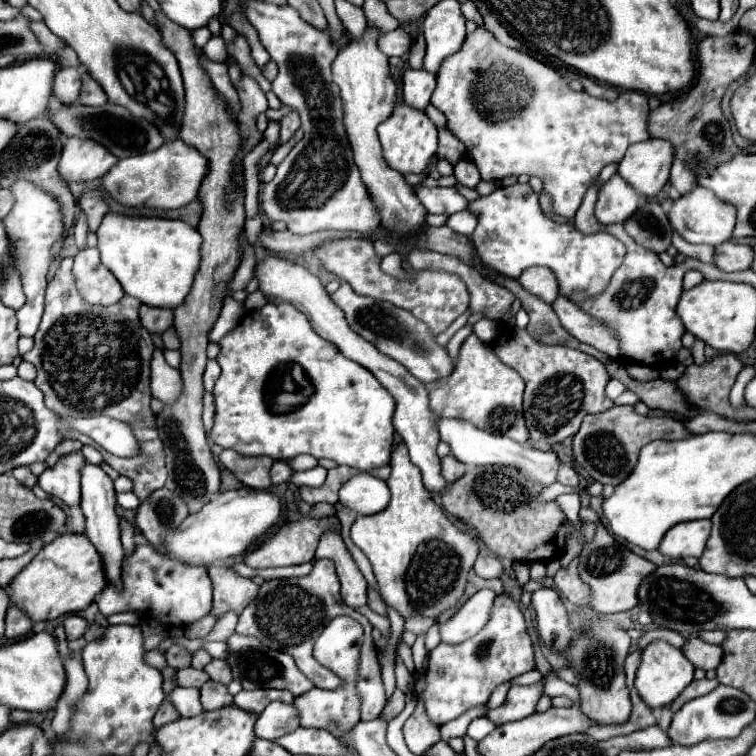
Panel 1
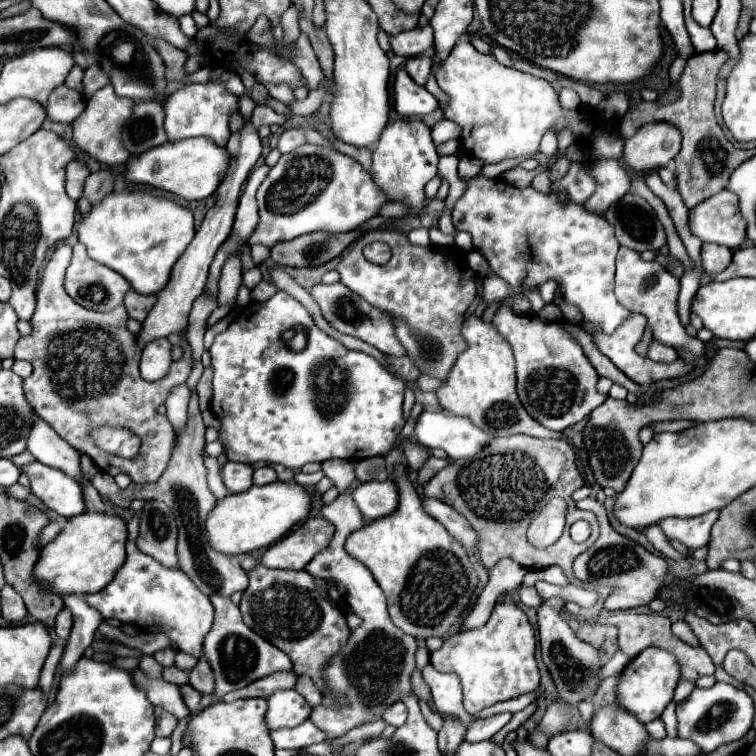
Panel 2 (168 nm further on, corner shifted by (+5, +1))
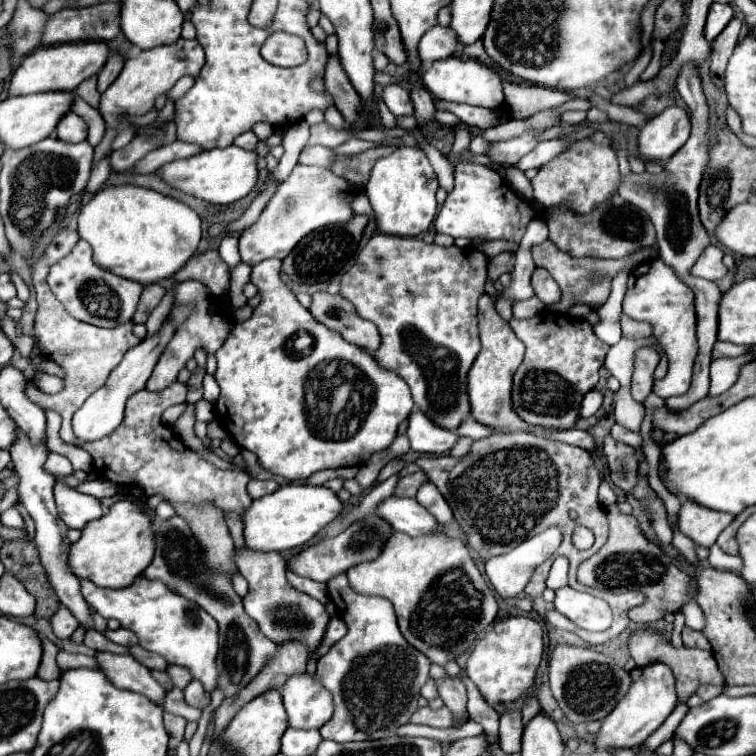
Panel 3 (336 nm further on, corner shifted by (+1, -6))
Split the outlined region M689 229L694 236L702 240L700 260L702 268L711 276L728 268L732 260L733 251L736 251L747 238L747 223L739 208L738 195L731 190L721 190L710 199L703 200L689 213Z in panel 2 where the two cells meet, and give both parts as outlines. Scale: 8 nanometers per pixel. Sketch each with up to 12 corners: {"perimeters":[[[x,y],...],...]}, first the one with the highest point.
{"perimeters":[[[727,189],[692,208],[702,243],[733,251],[747,238],[738,195]],[[703,243],[702,268],[711,276],[726,270],[730,248]]]}

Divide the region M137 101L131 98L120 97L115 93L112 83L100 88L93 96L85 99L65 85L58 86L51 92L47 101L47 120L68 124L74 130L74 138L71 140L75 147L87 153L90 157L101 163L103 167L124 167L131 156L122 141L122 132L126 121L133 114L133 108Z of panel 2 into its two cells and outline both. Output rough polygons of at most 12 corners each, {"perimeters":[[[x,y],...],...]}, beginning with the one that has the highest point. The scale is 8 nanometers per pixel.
{"perimeters":[[[112,83],[85,99],[75,147],[103,167],[124,167],[122,141],[137,101]],[[65,85],[51,92],[47,120],[71,127],[85,97]]]}

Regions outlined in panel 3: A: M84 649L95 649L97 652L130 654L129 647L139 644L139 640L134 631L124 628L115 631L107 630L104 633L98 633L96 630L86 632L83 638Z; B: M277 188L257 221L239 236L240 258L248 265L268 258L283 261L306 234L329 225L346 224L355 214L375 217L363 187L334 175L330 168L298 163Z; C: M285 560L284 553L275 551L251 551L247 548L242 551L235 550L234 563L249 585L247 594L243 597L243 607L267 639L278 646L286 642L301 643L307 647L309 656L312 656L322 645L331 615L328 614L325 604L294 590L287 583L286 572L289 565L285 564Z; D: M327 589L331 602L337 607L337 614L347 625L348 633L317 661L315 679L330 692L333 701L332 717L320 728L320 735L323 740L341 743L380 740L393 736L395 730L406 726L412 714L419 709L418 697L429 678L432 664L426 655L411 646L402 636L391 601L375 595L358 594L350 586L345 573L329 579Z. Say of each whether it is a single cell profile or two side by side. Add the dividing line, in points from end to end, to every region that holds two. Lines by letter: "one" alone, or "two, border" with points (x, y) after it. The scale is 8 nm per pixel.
A: two, border (102, 633), (113, 642), (125, 645), (128, 648)
B: two, border (362, 191), (351, 201), (351, 209), (354, 214)
C: one
D: one

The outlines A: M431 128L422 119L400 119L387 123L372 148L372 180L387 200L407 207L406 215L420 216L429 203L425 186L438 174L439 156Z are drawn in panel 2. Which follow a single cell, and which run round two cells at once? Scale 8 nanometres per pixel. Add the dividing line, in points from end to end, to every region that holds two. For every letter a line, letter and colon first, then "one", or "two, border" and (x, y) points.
A: one

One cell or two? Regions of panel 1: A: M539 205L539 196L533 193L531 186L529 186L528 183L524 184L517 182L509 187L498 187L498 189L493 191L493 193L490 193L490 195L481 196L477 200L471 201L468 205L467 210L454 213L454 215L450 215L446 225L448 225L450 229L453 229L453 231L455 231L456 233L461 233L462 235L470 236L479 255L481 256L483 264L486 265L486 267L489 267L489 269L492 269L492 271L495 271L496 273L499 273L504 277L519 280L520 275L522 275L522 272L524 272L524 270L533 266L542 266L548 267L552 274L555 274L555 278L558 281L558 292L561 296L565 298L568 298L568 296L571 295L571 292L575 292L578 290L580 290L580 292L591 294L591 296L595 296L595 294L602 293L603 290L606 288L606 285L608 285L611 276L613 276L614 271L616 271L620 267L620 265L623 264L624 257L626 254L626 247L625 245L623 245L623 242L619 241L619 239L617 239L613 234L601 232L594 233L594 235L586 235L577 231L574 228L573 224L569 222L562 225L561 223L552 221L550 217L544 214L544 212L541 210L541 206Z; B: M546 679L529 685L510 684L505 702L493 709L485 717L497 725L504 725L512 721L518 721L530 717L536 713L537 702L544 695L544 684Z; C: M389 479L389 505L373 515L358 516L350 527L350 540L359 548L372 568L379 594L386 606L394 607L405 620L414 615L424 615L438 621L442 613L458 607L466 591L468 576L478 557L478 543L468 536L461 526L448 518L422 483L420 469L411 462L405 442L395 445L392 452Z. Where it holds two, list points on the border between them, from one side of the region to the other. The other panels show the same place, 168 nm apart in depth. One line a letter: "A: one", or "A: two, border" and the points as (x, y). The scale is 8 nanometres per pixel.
A: two, border (468, 209), (472, 210), (478, 217), (478, 223), (469, 235)
B: one
C: one

